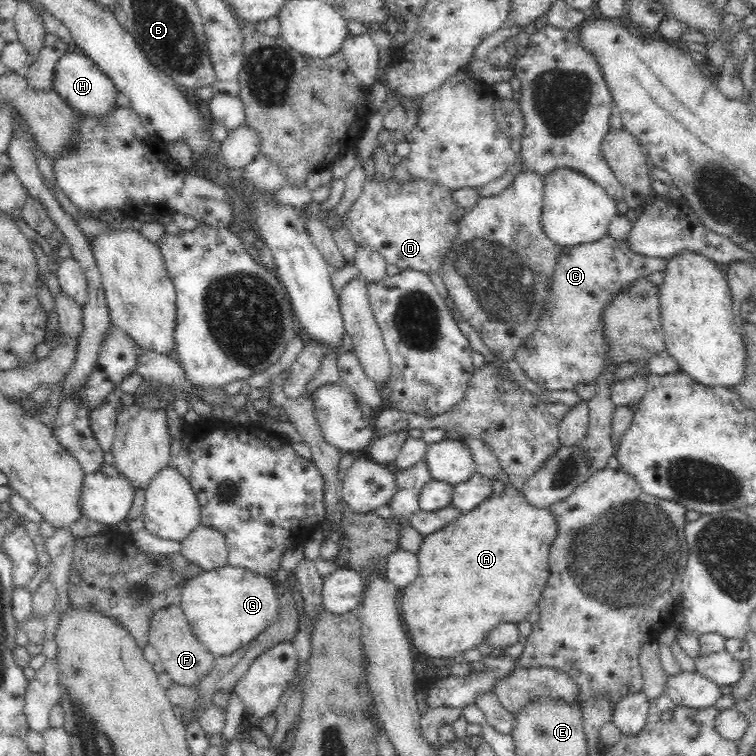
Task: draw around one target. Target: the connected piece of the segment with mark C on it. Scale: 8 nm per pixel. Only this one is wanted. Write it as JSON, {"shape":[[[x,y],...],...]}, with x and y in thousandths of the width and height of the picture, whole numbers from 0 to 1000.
{"shape":[[[807,311],[798,312],[788,320],[741,331],[724,381],[726,394],[721,397],[716,407],[705,440],[684,458],[679,471],[693,491],[693,497],[709,505],[712,511],[717,511],[722,517],[759,517],[766,508],[786,507],[794,497],[802,471],[804,471],[804,454],[796,440],[799,407],[810,399],[815,389],[820,389],[820,384],[833,381],[844,368],[876,358],[878,353],[880,343],[841,335],[833,329],[831,319],[815,317]]]}

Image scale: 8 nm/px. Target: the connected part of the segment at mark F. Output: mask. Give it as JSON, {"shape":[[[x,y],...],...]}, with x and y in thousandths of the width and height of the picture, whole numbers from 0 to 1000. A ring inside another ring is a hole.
{"shape":[[[226,799],[209,806],[198,819],[197,849],[209,864],[210,874],[225,893],[229,903],[254,909],[278,889],[284,869],[274,861],[253,835],[249,819],[237,799]]]}

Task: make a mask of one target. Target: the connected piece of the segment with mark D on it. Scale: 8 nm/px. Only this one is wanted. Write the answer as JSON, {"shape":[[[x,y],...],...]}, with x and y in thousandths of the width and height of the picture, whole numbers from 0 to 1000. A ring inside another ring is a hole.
{"shape":[[[496,233],[484,235],[479,246],[479,257],[474,259],[470,272],[455,286],[452,296],[466,311],[471,325],[481,324],[500,332],[512,349],[524,349],[534,356],[556,357],[563,362],[581,360],[587,339],[598,328],[607,308],[607,291],[618,278],[603,271],[598,262],[598,253],[565,238],[540,238],[532,243],[519,235],[513,243],[507,238],[497,238]]]}

